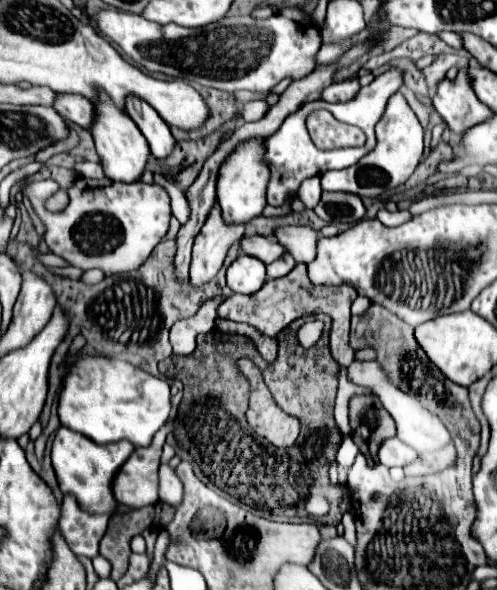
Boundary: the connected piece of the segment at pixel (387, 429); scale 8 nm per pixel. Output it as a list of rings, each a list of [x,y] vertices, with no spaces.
[[[353,396],[349,402],[349,420],[353,428],[353,440],[367,444],[369,454],[375,458],[383,440],[397,434],[395,420],[383,408],[377,396]]]

